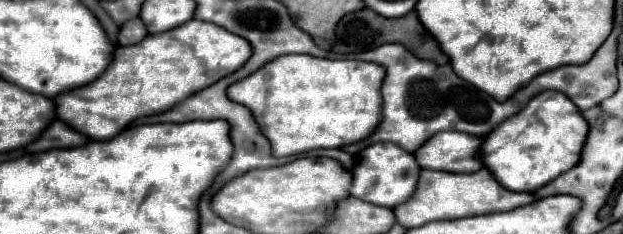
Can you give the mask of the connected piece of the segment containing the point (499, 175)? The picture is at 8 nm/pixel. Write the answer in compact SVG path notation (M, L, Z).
M545 90L533 96L521 112L503 120L483 138L481 160L503 188L531 192L555 180L579 162L579 150L583 148L587 130L589 126L585 118L565 94Z

